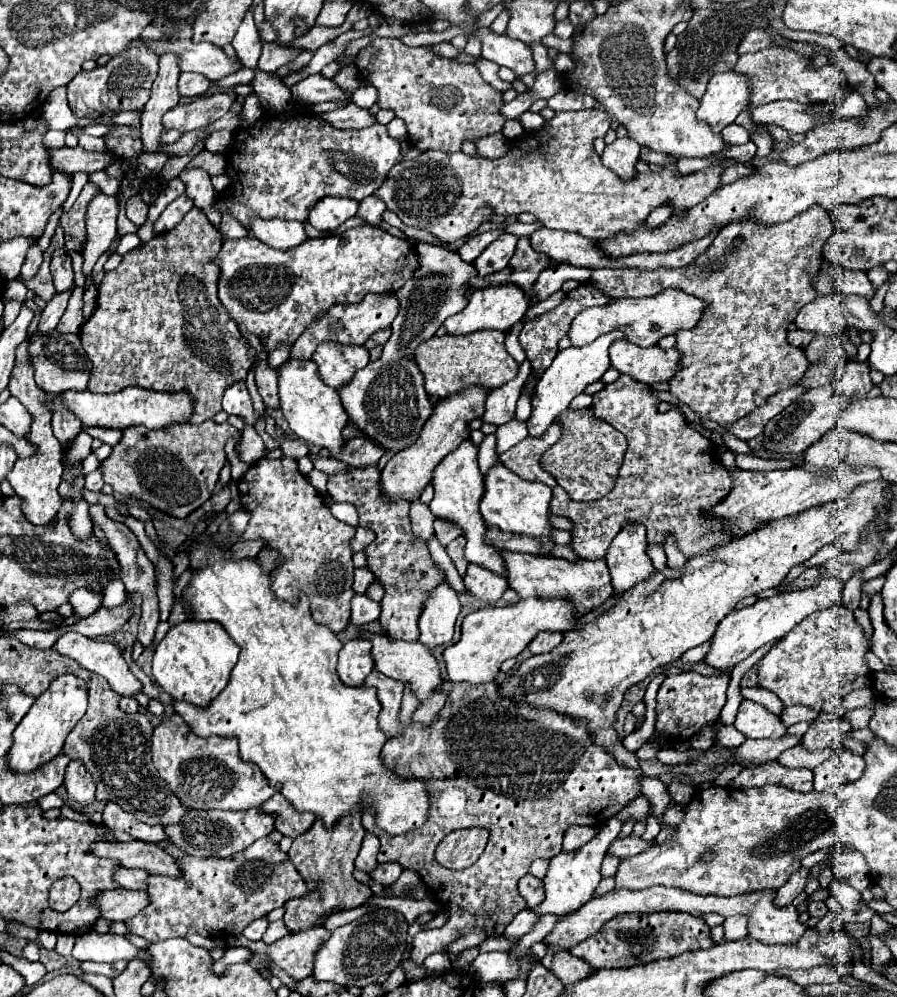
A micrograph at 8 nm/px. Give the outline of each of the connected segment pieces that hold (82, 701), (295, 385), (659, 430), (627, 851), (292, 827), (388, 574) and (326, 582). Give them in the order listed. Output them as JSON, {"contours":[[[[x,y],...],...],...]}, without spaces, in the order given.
{"contours":[[[[61,675],[51,681],[49,689],[35,699],[27,715],[21,719],[13,733],[13,747],[9,751],[9,767],[17,773],[31,773],[57,757],[63,749],[67,733],[83,717],[87,709],[87,685],[75,675]]],[[[287,359],[283,365],[277,367],[279,377],[279,409],[283,417],[287,419],[293,433],[309,443],[315,443],[319,447],[329,449],[331,455],[339,453],[345,441],[341,439],[341,429],[347,425],[347,415],[341,405],[339,393],[333,391],[329,385],[325,385],[319,379],[317,365],[309,359]]],[[[621,375],[617,381],[605,385],[605,389],[595,395],[595,405],[591,407],[595,417],[621,431],[629,445],[619,479],[615,479],[615,489],[611,489],[595,503],[571,501],[565,491],[557,487],[555,479],[539,465],[539,459],[547,447],[557,443],[561,437],[559,423],[553,423],[545,435],[537,439],[525,437],[521,443],[499,457],[505,467],[517,475],[523,475],[523,479],[541,481],[551,487],[553,499],[549,501],[549,509],[553,515],[561,515],[571,521],[571,547],[577,555],[581,555],[581,559],[603,559],[609,543],[613,541],[613,535],[617,535],[617,531],[621,531],[621,527],[629,521],[645,525],[649,543],[663,543],[667,533],[675,533],[679,549],[687,557],[725,545],[717,543],[713,535],[701,535],[701,527],[697,527],[697,523],[701,523],[701,507],[717,503],[717,499],[721,499],[721,495],[725,495],[729,489],[729,471],[725,471],[723,465],[717,465],[711,453],[711,441],[699,435],[699,431],[691,429],[679,409],[661,413],[659,403],[661,399],[651,393],[649,385],[637,383],[629,375]]],[[[629,835],[629,837],[623,837],[623,839],[617,837],[617,839],[609,845],[607,855],[615,855],[615,857],[619,857],[619,859],[625,859],[625,857],[633,857],[633,855],[649,849],[649,845],[651,845],[651,843],[647,843],[647,841],[643,841],[641,837],[635,837],[635,835]]],[[[275,793],[271,799],[267,799],[261,805],[261,811],[279,815],[277,823],[275,823],[275,829],[281,831],[287,837],[293,837],[293,839],[299,837],[301,833],[305,833],[313,825],[313,821],[315,821],[313,813],[297,811],[281,793]]],[[[377,465],[369,467],[347,467],[345,471],[329,475],[327,493],[333,501],[345,501],[357,507],[359,525],[367,527],[375,533],[375,541],[365,547],[367,569],[375,575],[375,581],[383,587],[385,595],[381,599],[381,615],[379,623],[389,639],[401,641],[417,641],[419,627],[417,621],[423,611],[423,603],[429,593],[445,581],[445,573],[435,565],[427,551],[427,543],[417,539],[411,531],[409,517],[409,501],[397,499],[395,505],[383,493],[381,487],[381,471]]],[[[261,459],[251,465],[251,469],[243,475],[239,481],[239,495],[241,503],[247,501],[243,507],[251,513],[251,521],[243,533],[243,539],[265,539],[267,549],[277,549],[285,561],[277,565],[277,569],[271,573],[273,577],[273,593],[287,601],[297,601],[299,593],[307,593],[311,603],[311,615],[315,621],[327,625],[331,631],[341,633],[351,615],[351,599],[355,591],[351,589],[353,583],[353,561],[351,561],[351,547],[349,541],[355,535],[355,529],[347,523],[337,521],[329,507],[323,505],[323,499],[319,491],[297,471],[295,459]]]]}

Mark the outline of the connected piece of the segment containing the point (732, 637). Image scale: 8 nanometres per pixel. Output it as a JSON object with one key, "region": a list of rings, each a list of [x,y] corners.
{"region":[[[819,579],[809,589],[779,593],[769,599],[761,599],[755,605],[749,605],[741,611],[733,611],[733,615],[727,615],[717,625],[717,631],[711,637],[711,651],[705,657],[707,665],[717,667],[717,669],[727,669],[727,667],[741,663],[745,657],[749,657],[761,645],[785,637],[807,615],[827,609],[827,607],[833,607],[833,605],[839,605],[843,599],[843,589],[845,589],[845,583],[841,583],[839,579]]]}

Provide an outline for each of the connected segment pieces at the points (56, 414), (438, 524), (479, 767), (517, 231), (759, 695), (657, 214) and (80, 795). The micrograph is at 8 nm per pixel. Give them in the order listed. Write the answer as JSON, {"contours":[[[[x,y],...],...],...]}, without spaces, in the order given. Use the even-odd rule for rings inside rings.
{"contours":[[[[57,399],[53,403],[53,419],[51,419],[51,425],[53,425],[53,433],[55,437],[59,439],[59,443],[65,447],[79,431],[81,431],[81,423],[77,421],[77,417],[65,407],[65,403],[61,403],[61,399]]],[[[435,519],[433,527],[435,527],[435,537],[439,539],[439,543],[443,543],[443,547],[447,547],[447,543],[451,543],[453,539],[457,539],[463,533],[459,525],[447,519]]],[[[445,681],[443,691],[449,693],[449,699],[445,703],[445,707],[441,709],[441,713],[437,715],[437,719],[433,721],[433,727],[413,727],[411,719],[409,719],[409,713],[413,711],[413,707],[417,707],[417,699],[413,699],[413,693],[405,687],[405,693],[403,693],[403,707],[401,707],[401,721],[405,723],[405,735],[401,735],[401,739],[391,739],[383,745],[381,749],[381,761],[387,769],[391,769],[397,777],[401,779],[427,779],[427,793],[429,793],[429,813],[427,813],[427,821],[423,823],[421,829],[413,829],[413,831],[407,831],[407,833],[401,833],[401,835],[389,835],[387,831],[381,831],[377,825],[375,825],[375,815],[373,815],[373,807],[367,807],[363,811],[363,827],[365,831],[373,833],[375,837],[379,837],[381,841],[381,849],[379,849],[379,863],[387,863],[387,861],[393,861],[393,863],[399,863],[403,869],[411,869],[415,873],[419,873],[419,877],[423,879],[423,883],[427,885],[429,893],[439,899],[447,911],[449,911],[449,919],[447,923],[441,927],[441,929],[423,929],[419,931],[415,937],[413,937],[413,949],[411,949],[411,959],[413,963],[423,963],[427,955],[431,953],[437,953],[437,951],[443,951],[449,943],[453,943],[455,939],[459,939],[459,935],[463,933],[469,933],[473,931],[475,927],[481,927],[483,931],[487,931],[489,935],[503,935],[505,927],[513,921],[513,915],[517,915],[519,911],[523,911],[527,907],[525,899],[519,895],[517,891],[517,883],[523,875],[529,873],[529,867],[535,859],[553,859],[559,851],[561,851],[561,843],[563,843],[563,835],[567,831],[567,827],[571,825],[589,825],[589,827],[601,827],[605,823],[605,819],[617,815],[627,803],[631,803],[633,799],[637,799],[641,795],[641,785],[639,785],[639,775],[637,771],[633,769],[625,769],[617,763],[617,759],[605,749],[605,747],[599,747],[593,743],[589,731],[587,731],[587,721],[585,719],[573,719],[573,717],[567,717],[567,715],[561,715],[557,711],[551,711],[551,709],[537,709],[537,707],[531,707],[529,703],[521,703],[521,701],[511,701],[509,697],[501,695],[499,689],[497,689],[497,683],[483,683],[483,685],[469,685],[469,683],[449,683]],[[461,827],[483,827],[489,833],[489,841],[487,841],[487,847],[483,851],[483,855],[469,867],[469,869],[463,869],[463,871],[451,871],[451,869],[445,869],[441,867],[437,861],[435,861],[435,847],[437,843],[449,835],[451,831],[455,829],[461,829]]],[[[516,221],[515,223],[507,226],[504,231],[506,233],[510,233],[516,235],[518,237],[521,236],[530,236],[534,231],[541,228],[543,224],[540,221],[536,221],[535,223],[521,223]]],[[[753,687],[753,689],[741,689],[741,695],[745,699],[751,699],[751,701],[757,701],[759,705],[763,705],[765,709],[775,715],[781,715],[781,711],[784,709],[783,703],[779,701],[779,697],[771,691],[765,691],[761,687]]],[[[663,204],[657,209],[654,209],[649,217],[646,219],[645,224],[648,228],[654,229],[664,224],[667,219],[672,215],[673,207],[669,204]]],[[[73,759],[69,763],[65,773],[65,787],[67,787],[69,799],[81,805],[89,805],[95,801],[95,781],[79,759]]]]}

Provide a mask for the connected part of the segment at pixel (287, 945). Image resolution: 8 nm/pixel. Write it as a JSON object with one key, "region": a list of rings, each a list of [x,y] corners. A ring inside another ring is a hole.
{"region":[[[325,927],[307,929],[301,933],[291,933],[279,939],[273,945],[265,945],[263,941],[250,941],[242,934],[227,938],[229,947],[247,947],[252,951],[265,951],[277,967],[287,971],[293,981],[303,981],[313,971],[313,955],[321,949],[321,943],[329,939],[329,931]]]}

